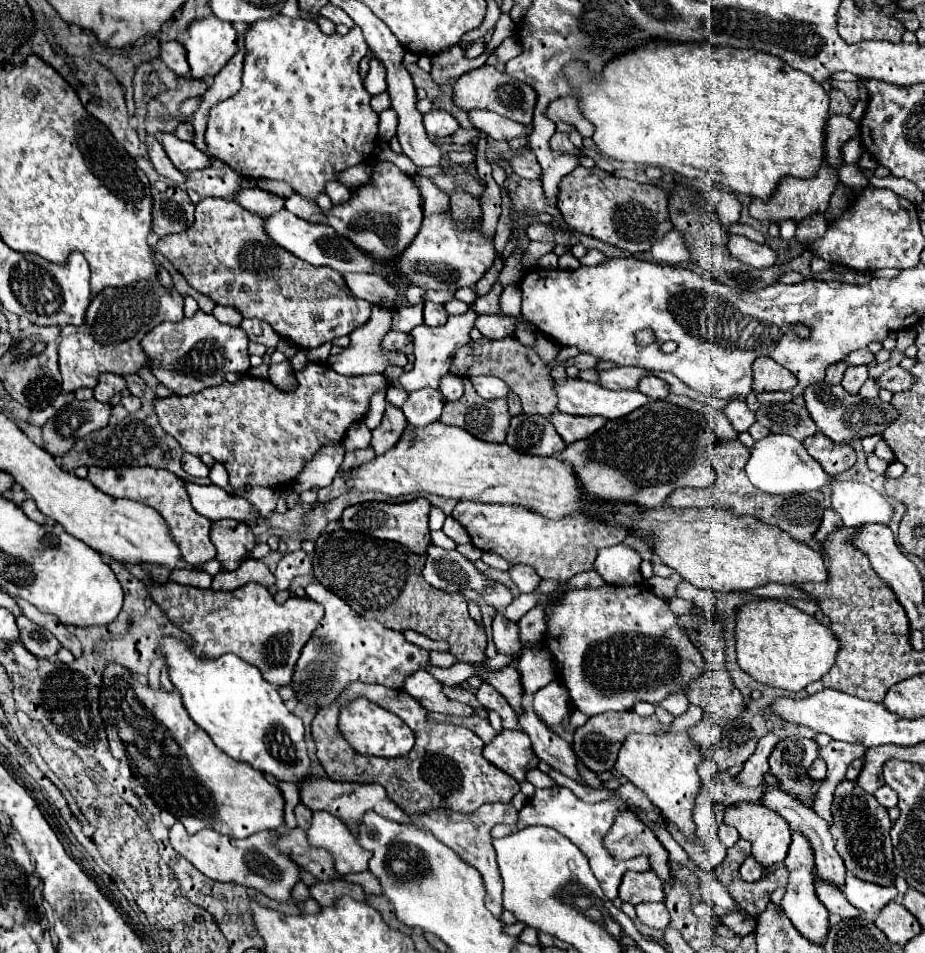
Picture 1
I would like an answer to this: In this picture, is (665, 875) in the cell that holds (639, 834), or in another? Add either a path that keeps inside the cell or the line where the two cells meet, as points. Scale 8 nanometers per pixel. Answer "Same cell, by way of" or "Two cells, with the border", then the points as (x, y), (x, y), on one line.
Same cell, by way of (659, 853)

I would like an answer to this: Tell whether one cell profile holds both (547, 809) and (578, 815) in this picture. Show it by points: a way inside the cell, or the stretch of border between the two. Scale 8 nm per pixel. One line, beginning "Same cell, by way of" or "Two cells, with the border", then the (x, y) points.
Same cell, by way of (562, 815)

